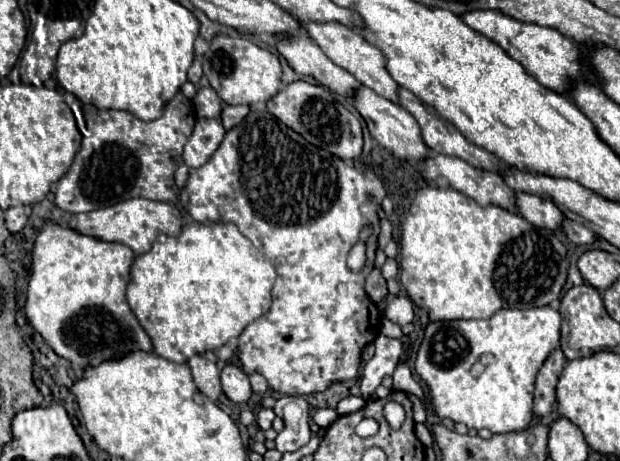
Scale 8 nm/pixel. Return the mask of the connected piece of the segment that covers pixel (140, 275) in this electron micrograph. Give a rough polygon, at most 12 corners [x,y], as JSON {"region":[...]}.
{"region":[[235,224],[135,256],[127,302],[187,362],[271,308],[271,262]]}

